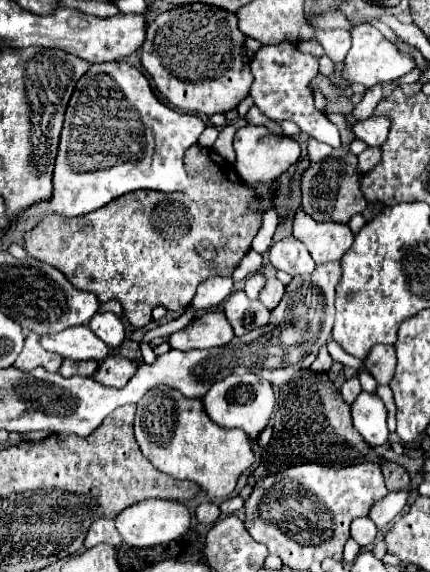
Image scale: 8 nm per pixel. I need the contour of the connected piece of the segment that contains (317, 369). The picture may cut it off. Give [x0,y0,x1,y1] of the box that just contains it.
[310,347,332,373]

